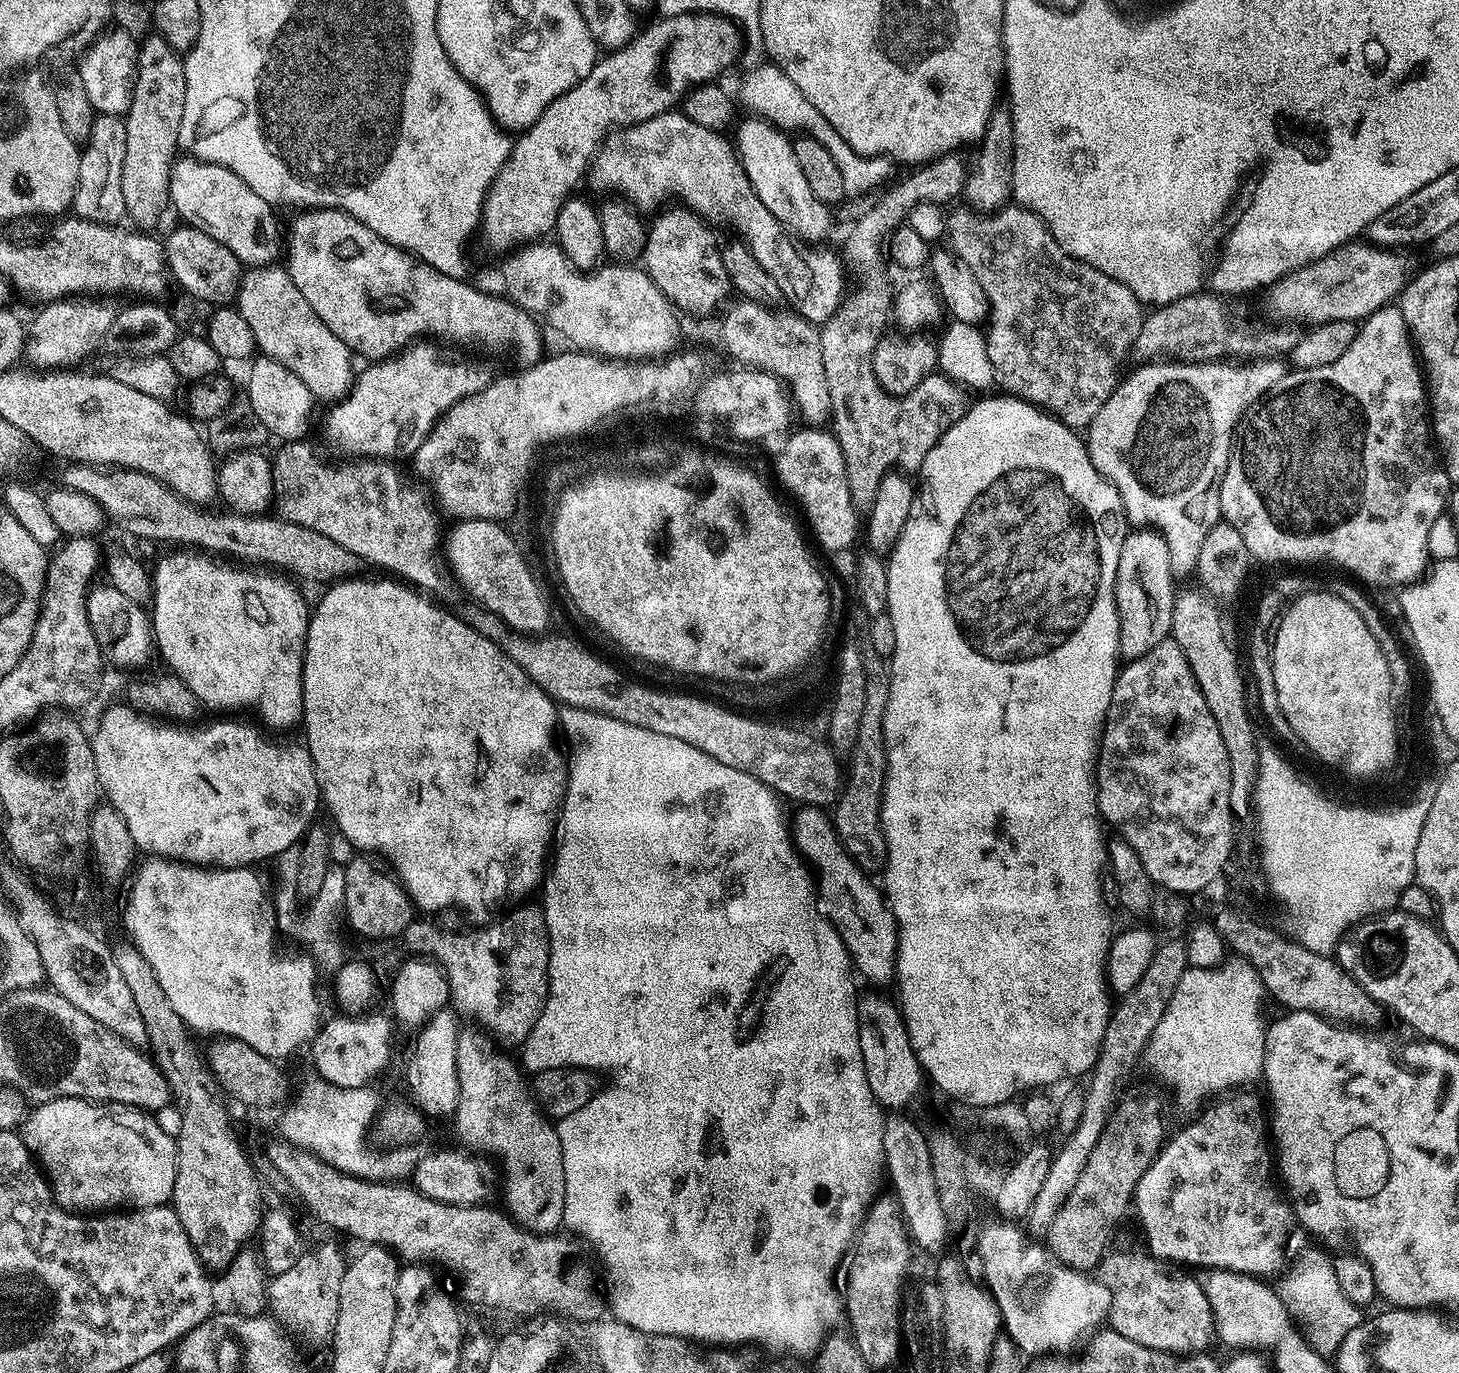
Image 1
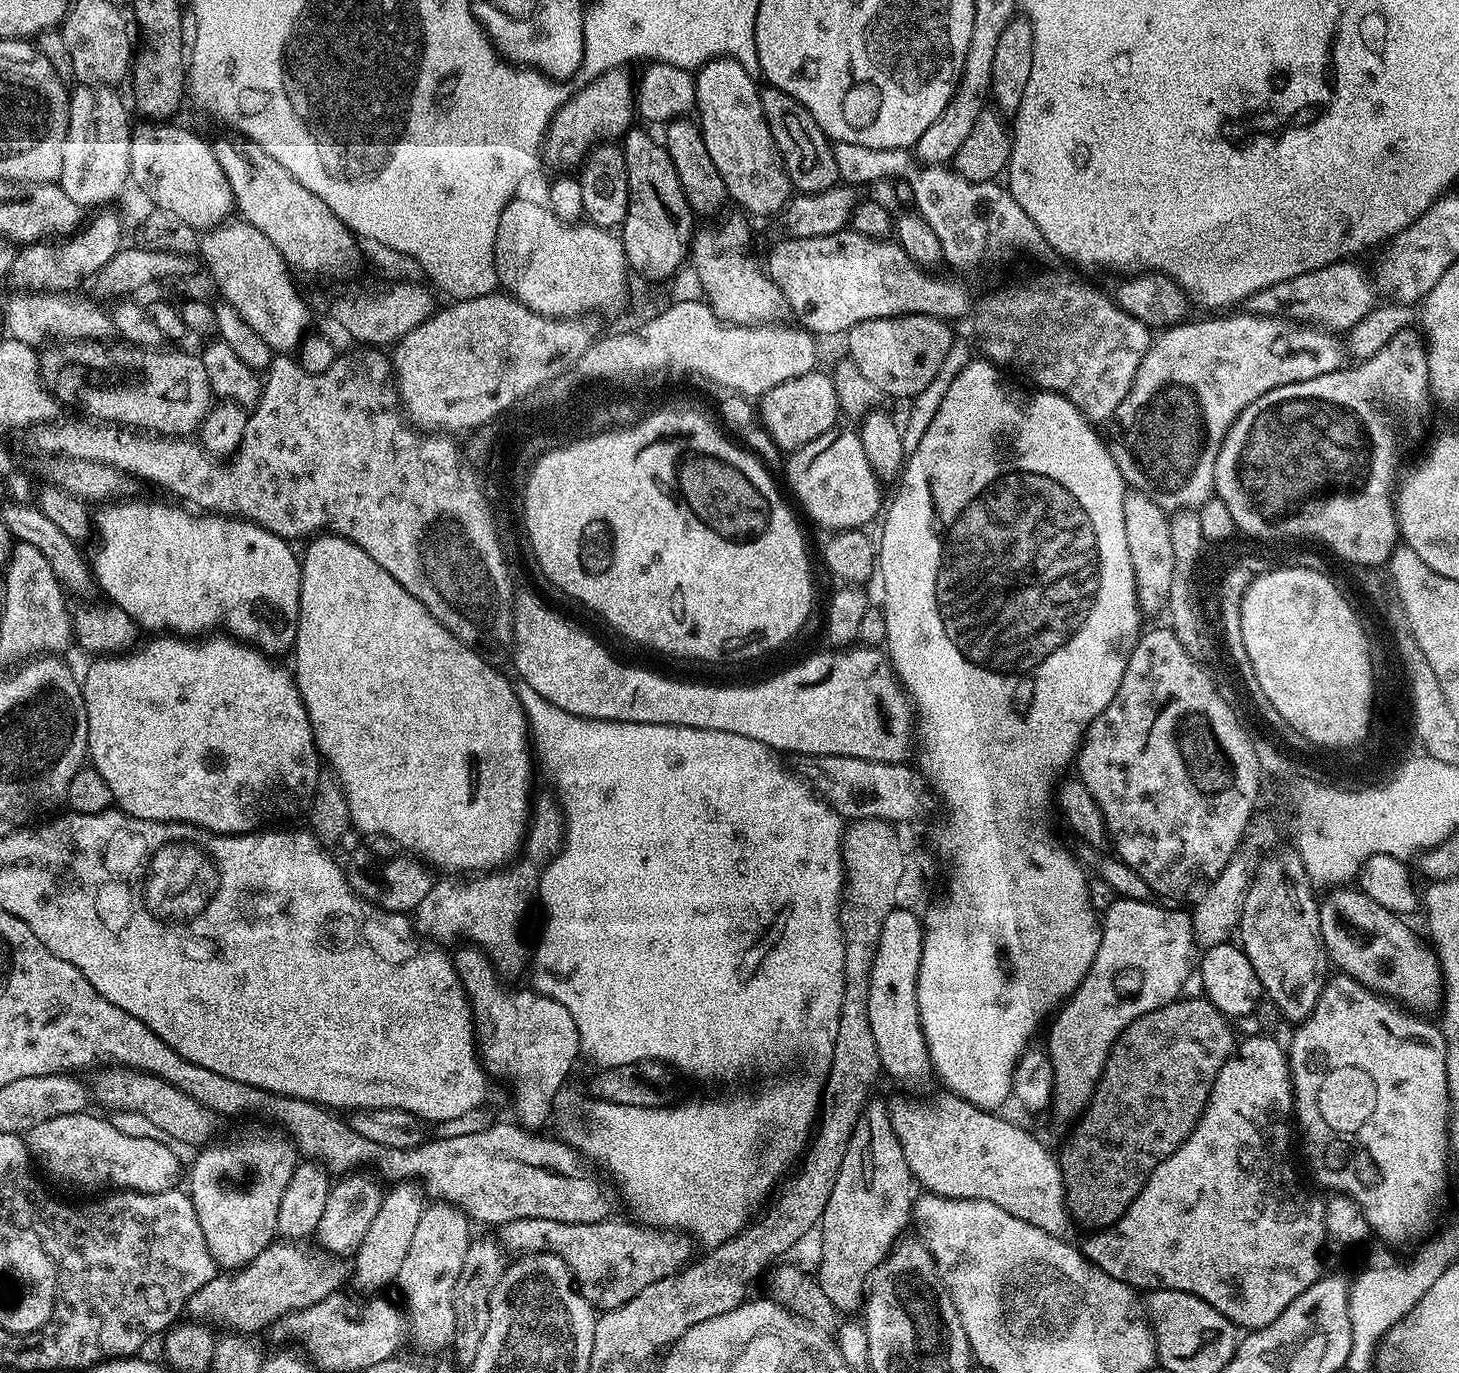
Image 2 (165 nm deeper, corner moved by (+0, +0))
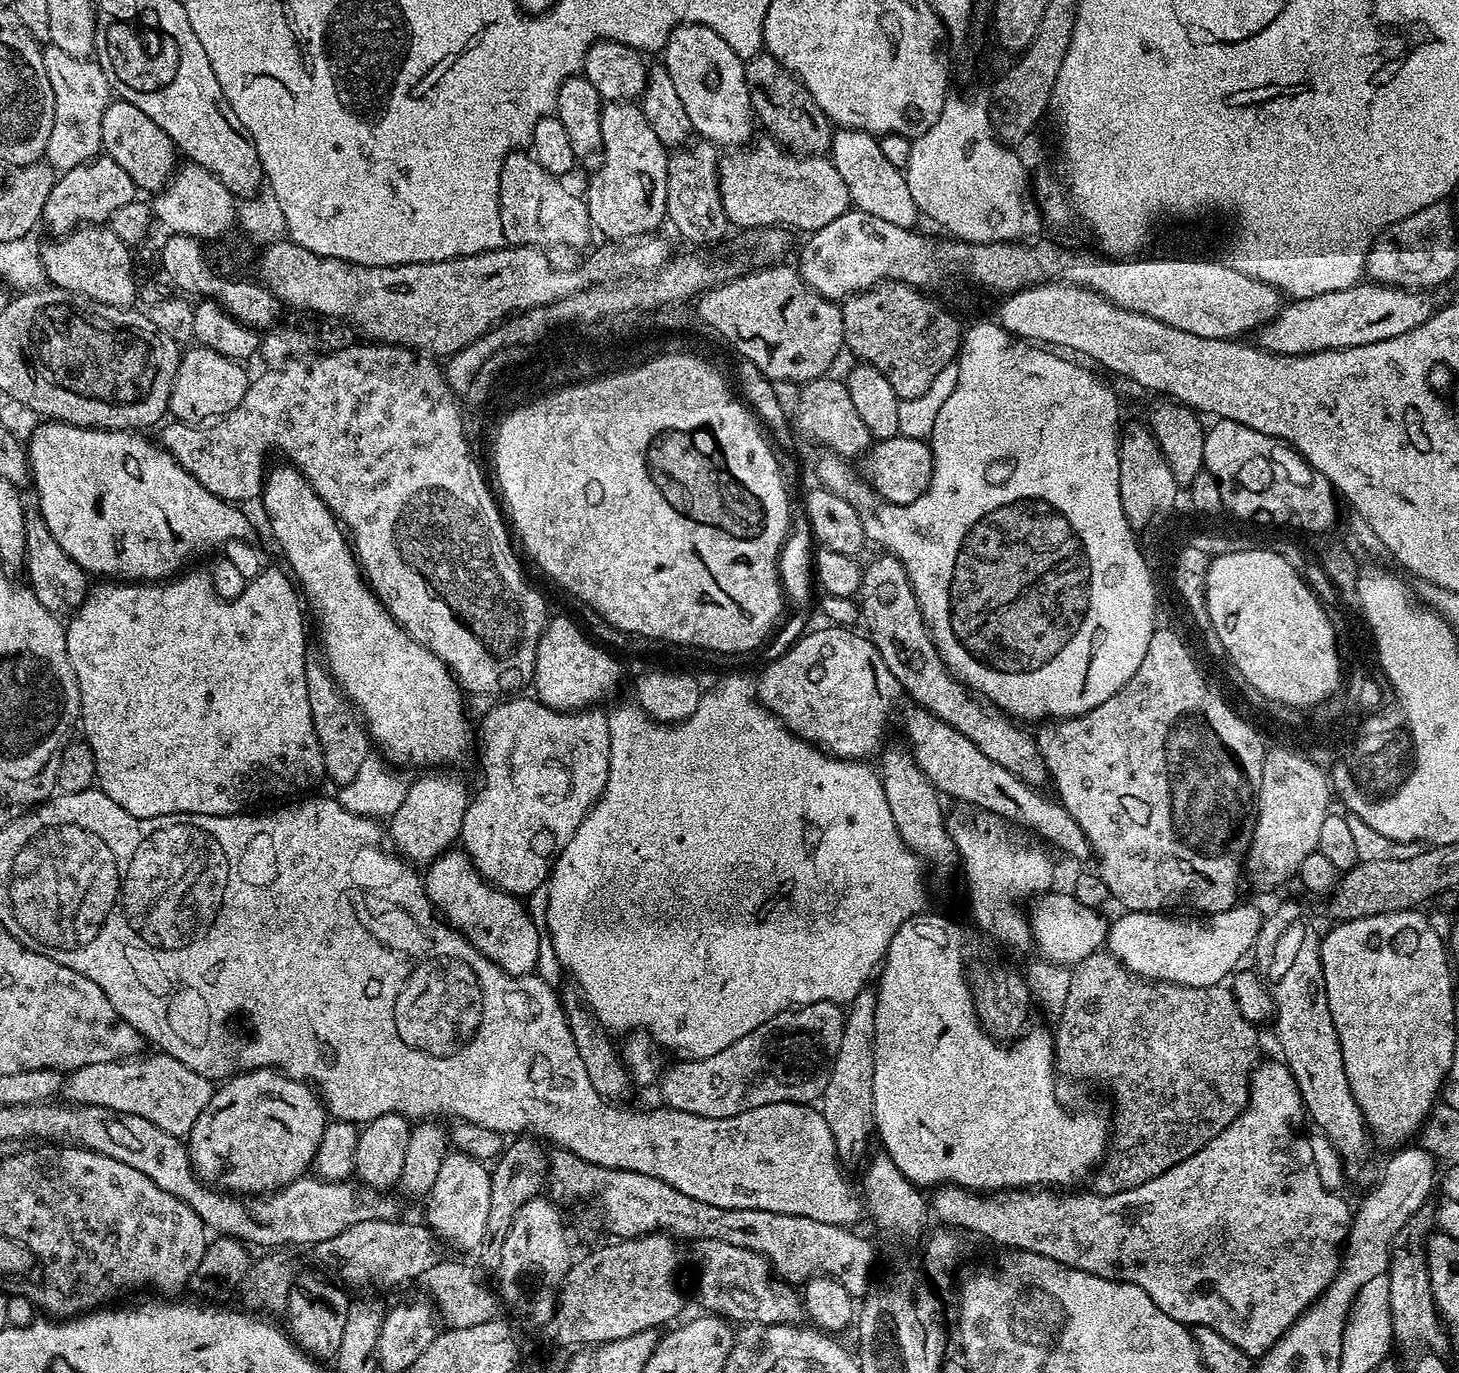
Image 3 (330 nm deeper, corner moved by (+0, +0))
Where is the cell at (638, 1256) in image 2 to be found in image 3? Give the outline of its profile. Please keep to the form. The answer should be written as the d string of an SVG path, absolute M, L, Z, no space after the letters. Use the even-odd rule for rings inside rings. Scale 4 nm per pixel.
M701 1240L695 1248L696 1264L700 1267L700 1304L705 1313L723 1316L732 1322L740 1320L741 1325L799 1325L805 1319L801 1293L787 1280L781 1280L763 1256L717 1240Z

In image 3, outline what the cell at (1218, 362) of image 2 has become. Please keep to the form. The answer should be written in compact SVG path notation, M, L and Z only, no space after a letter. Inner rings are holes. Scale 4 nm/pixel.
M1361 282L1352 288L1346 290L1330 290L1330 294L1318 294L1314 298L1306 298L1305 300L1292 300L1285 303L1281 307L1280 312L1273 320L1269 320L1263 328L1259 329L1258 341L1259 347L1266 352L1275 352L1277 356L1305 356L1311 352L1326 352L1328 350L1338 350L1339 348L1353 348L1354 346L1366 346L1370 342L1386 342L1386 338L1398 338L1398 334L1406 334L1410 330L1414 330L1414 326L1422 326L1422 322L1426 322L1437 311L1438 304L1431 300L1427 291L1410 292L1407 288L1391 288L1388 284L1377 284L1375 282Z

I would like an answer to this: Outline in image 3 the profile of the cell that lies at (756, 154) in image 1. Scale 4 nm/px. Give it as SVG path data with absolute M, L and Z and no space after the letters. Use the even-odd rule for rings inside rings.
M680 24L668 35L668 43L662 49L662 63L678 89L678 98L686 106L697 137L724 150L739 148L752 138L754 113L746 90L745 61L714 30L704 24Z

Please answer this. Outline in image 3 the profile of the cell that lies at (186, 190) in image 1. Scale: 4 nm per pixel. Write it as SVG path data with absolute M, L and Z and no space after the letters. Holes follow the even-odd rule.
M119 98L113 99L106 106L106 114L102 114L102 142L103 155L114 158L126 174L136 183L137 189L144 188L149 194L155 194L168 185L174 169L177 167L178 149L172 140L138 106L130 106L130 102Z

